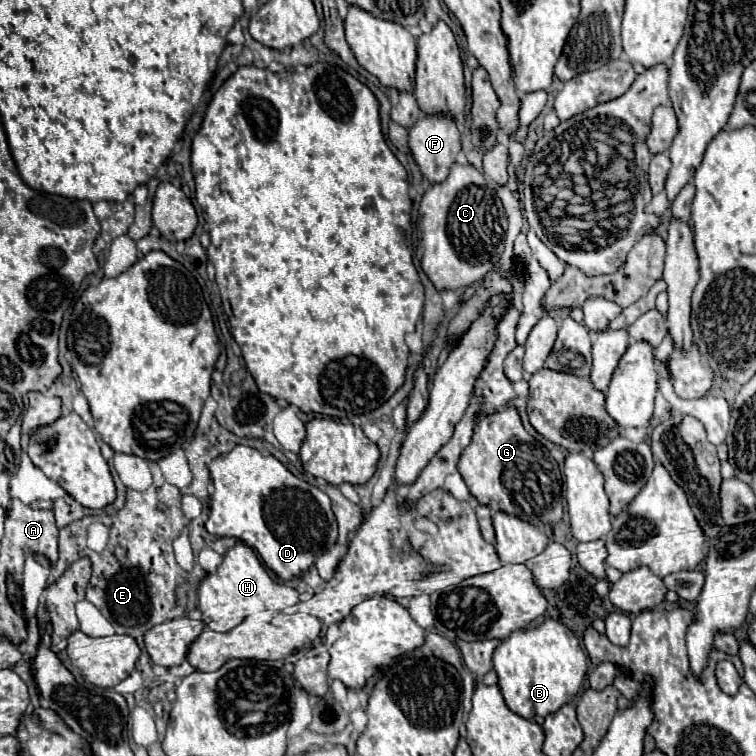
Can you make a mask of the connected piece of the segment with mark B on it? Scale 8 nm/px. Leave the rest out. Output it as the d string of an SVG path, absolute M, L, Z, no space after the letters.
M551 618L537 628L513 632L493 654L499 688L509 710L527 720L557 712L561 706L575 700L583 686L587 664L589 658L575 634Z

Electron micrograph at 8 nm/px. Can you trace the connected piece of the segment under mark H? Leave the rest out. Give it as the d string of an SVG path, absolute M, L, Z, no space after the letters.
M237 542L229 548L223 556L221 566L215 574L209 574L201 580L199 590L199 610L203 614L203 622L215 632L227 632L241 624L249 614L259 610L281 610L299 602L299 592L291 586L275 582L263 564L259 562L257 554L243 542Z

